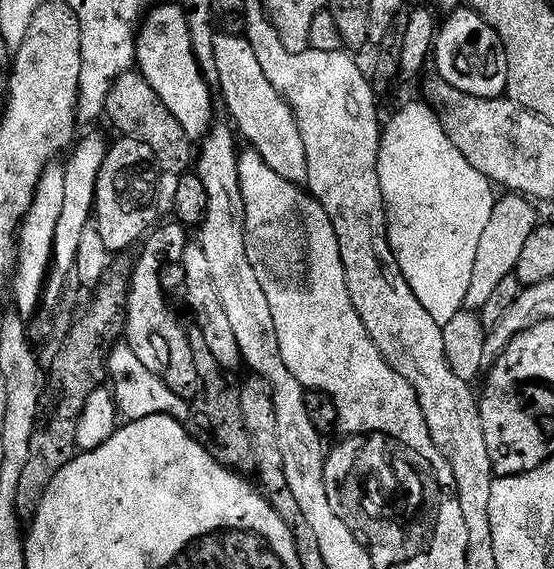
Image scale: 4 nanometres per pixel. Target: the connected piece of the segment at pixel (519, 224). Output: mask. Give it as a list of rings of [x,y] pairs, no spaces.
[[[504,194],[497,199],[490,214],[490,223],[478,241],[478,258],[474,262],[474,274],[470,274],[470,290],[466,290],[464,299],[465,309],[479,310],[486,306],[501,281],[515,273],[518,258],[526,247],[526,238],[530,238],[538,223],[535,207],[537,205],[529,197],[519,194]]]

